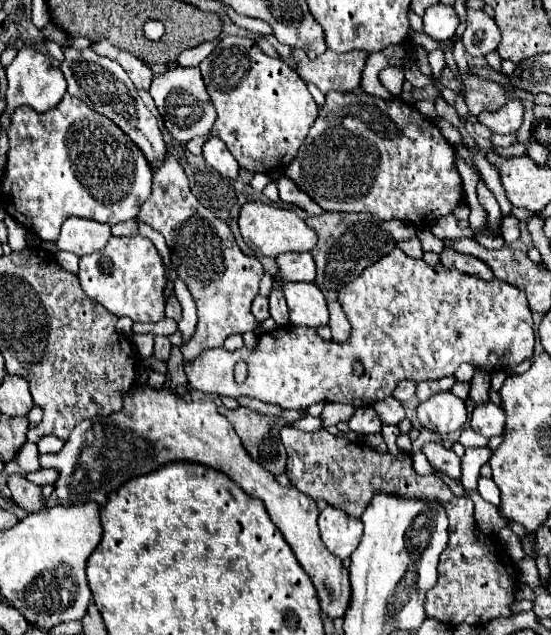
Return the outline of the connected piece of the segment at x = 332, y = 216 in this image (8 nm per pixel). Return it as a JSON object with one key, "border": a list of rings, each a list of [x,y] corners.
{"border":[[[323,213],[319,217],[309,217],[305,221],[315,229],[319,241],[309,251],[317,265],[315,283],[325,289],[341,289],[359,277],[359,273],[391,253],[399,239],[415,237],[415,227],[407,221],[379,221],[367,213]]]}

